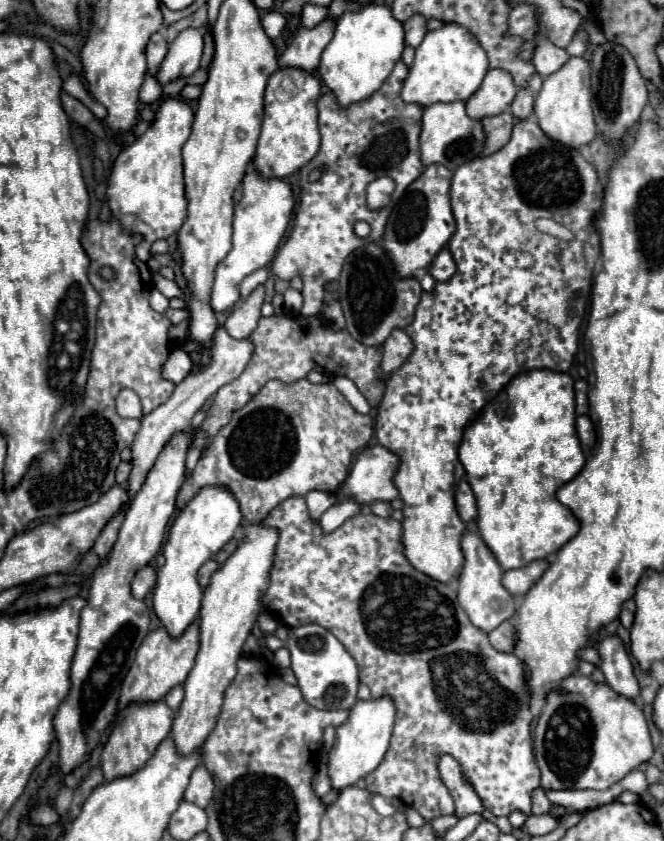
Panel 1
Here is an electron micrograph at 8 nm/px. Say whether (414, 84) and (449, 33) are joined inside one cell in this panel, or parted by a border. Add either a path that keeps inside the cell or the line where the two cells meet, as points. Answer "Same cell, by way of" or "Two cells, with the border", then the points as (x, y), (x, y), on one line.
Same cell, by way of (427, 79), (443, 63), (445, 44)

